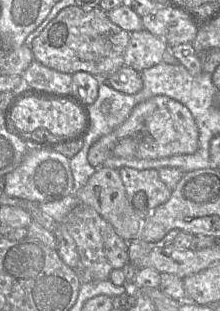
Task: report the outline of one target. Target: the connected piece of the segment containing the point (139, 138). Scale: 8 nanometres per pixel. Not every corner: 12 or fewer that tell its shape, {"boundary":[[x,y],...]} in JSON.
{"boundary":[[157,95],[88,151],[155,160],[193,154],[199,129],[190,110]]}

